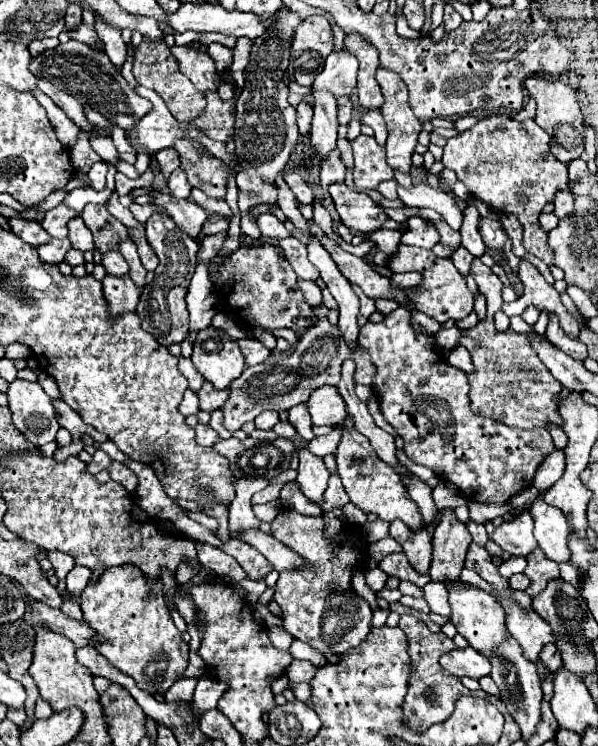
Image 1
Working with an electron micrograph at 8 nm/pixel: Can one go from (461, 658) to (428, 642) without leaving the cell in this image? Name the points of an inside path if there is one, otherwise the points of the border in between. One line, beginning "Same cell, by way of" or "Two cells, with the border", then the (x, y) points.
Two cells, with the border (456, 647), (448, 653), (443, 653), (439, 663), (447, 673), (460, 678)

